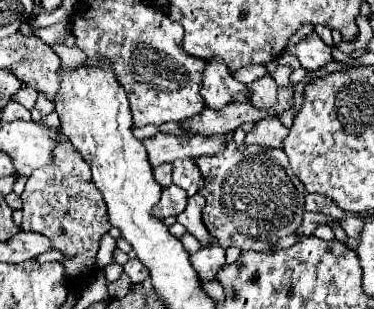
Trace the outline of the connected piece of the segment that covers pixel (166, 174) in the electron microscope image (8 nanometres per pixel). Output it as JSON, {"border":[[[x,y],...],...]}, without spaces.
{"border":[[[164,163],[162,166],[154,168],[155,179],[160,186],[170,186],[172,184],[172,164]]]}

